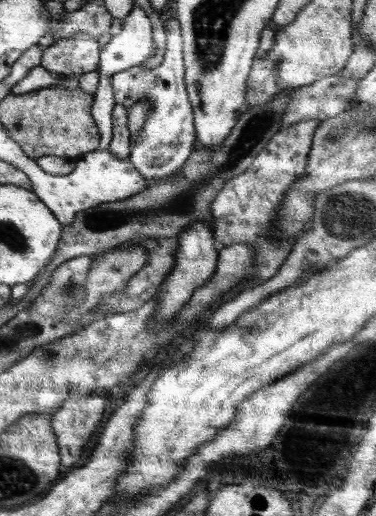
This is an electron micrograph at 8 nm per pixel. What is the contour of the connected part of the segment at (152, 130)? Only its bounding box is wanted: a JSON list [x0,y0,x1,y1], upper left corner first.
[112,16,196,179]

